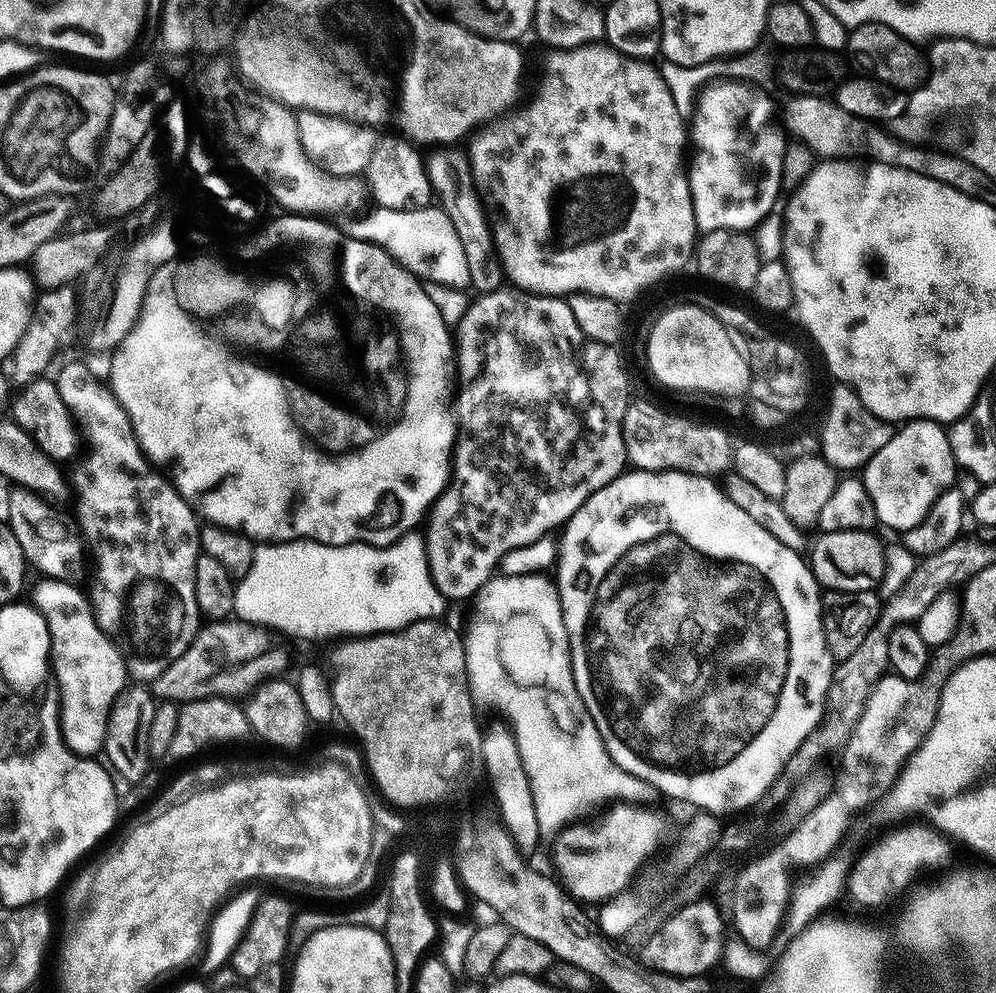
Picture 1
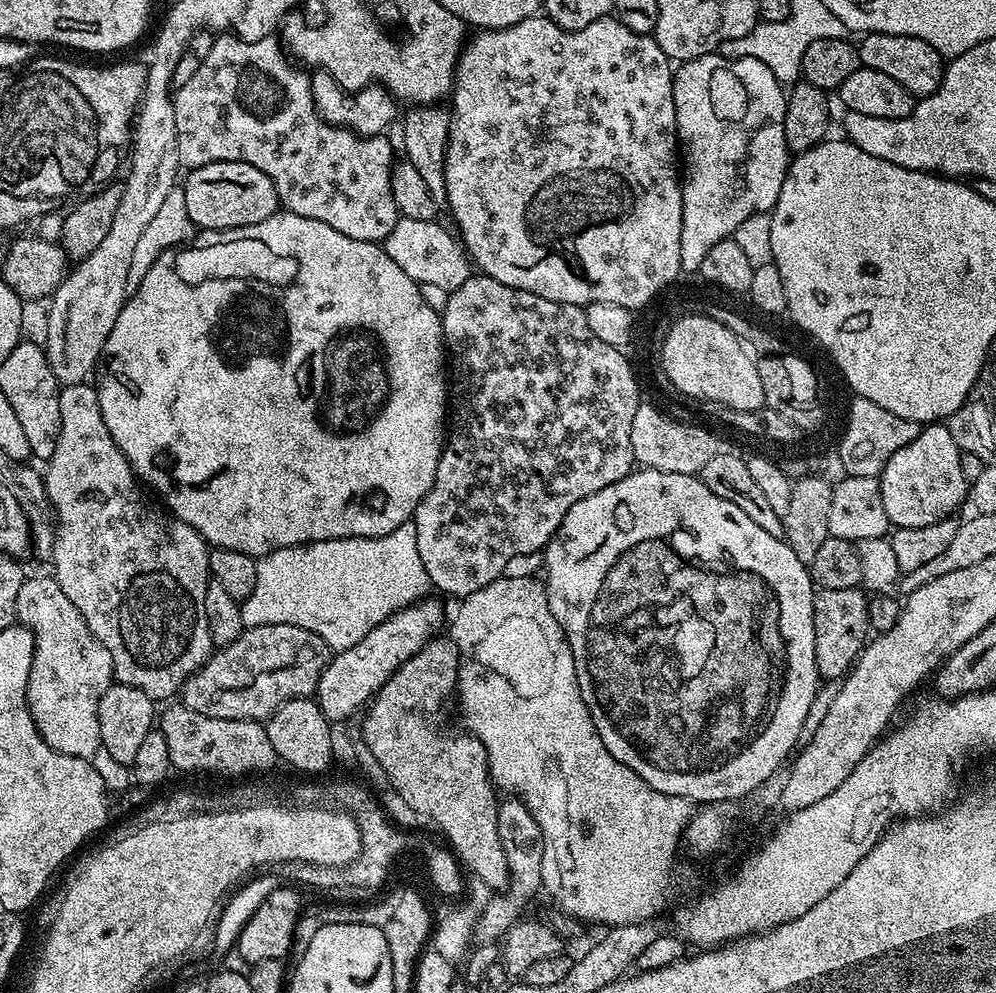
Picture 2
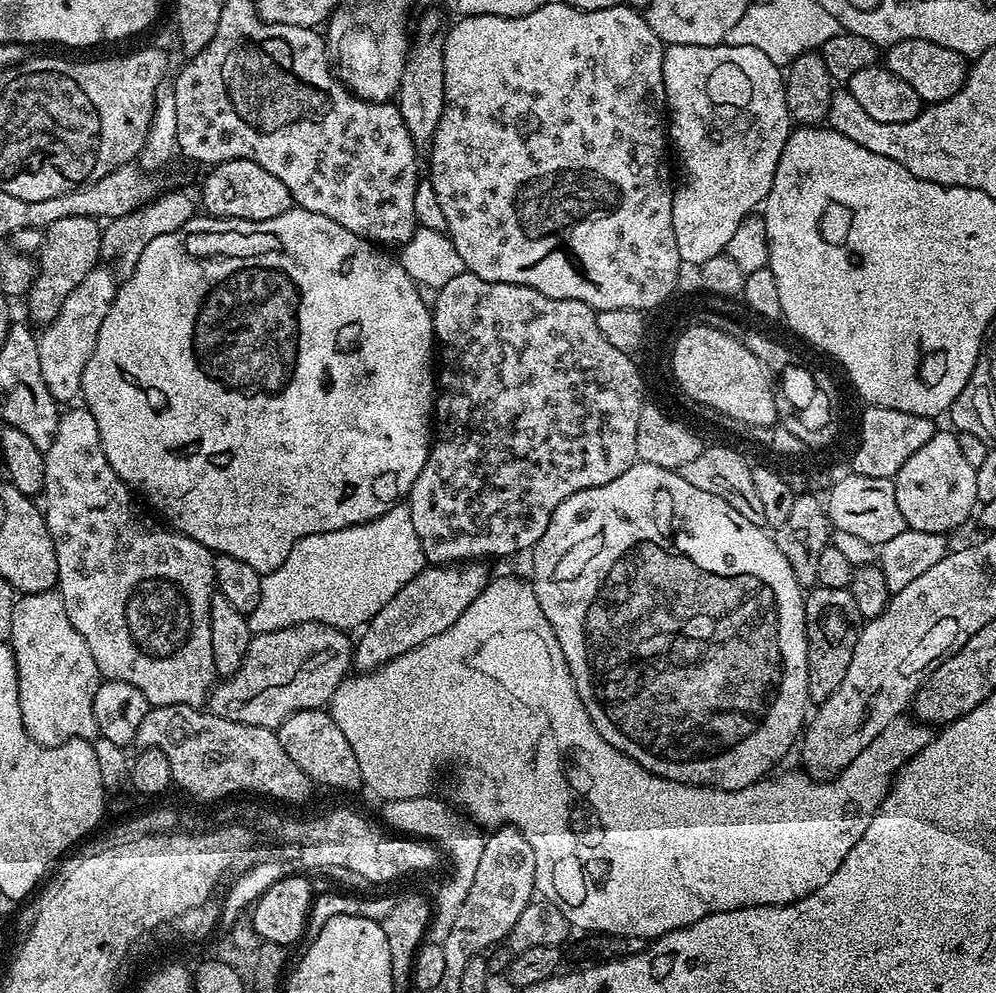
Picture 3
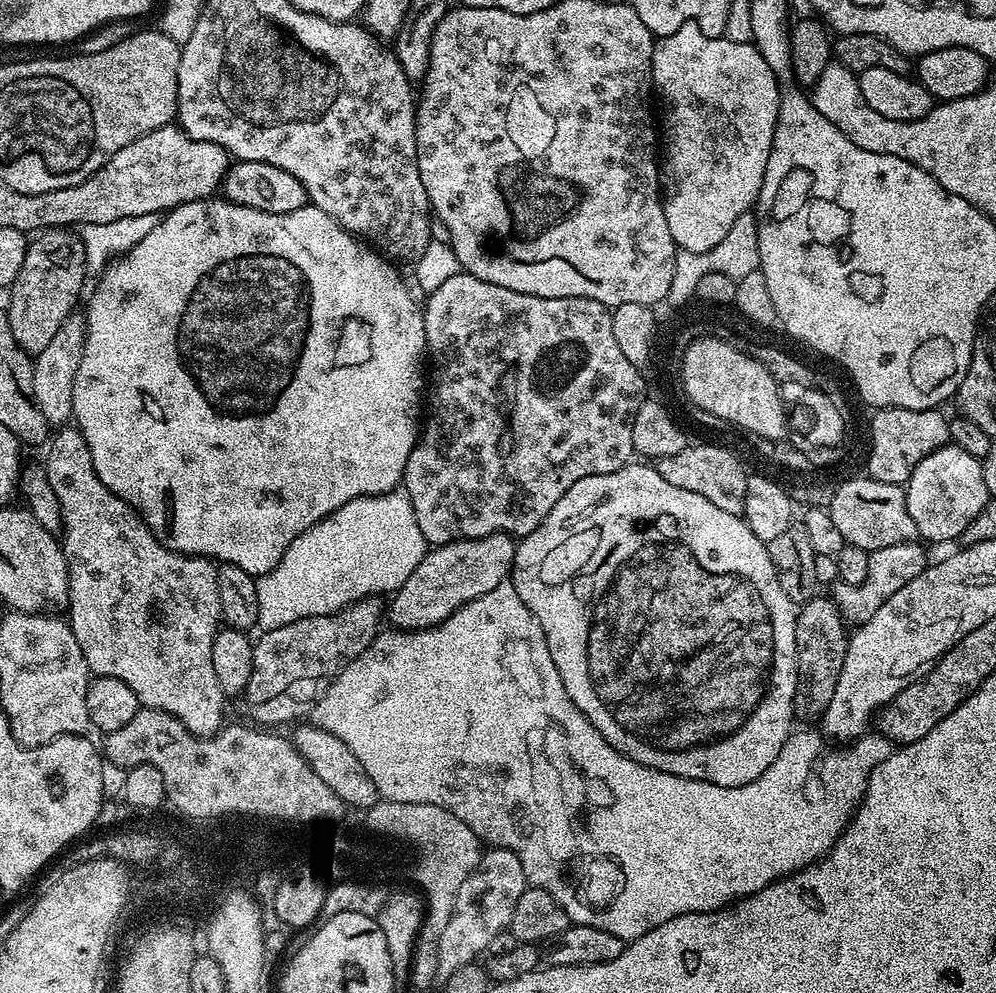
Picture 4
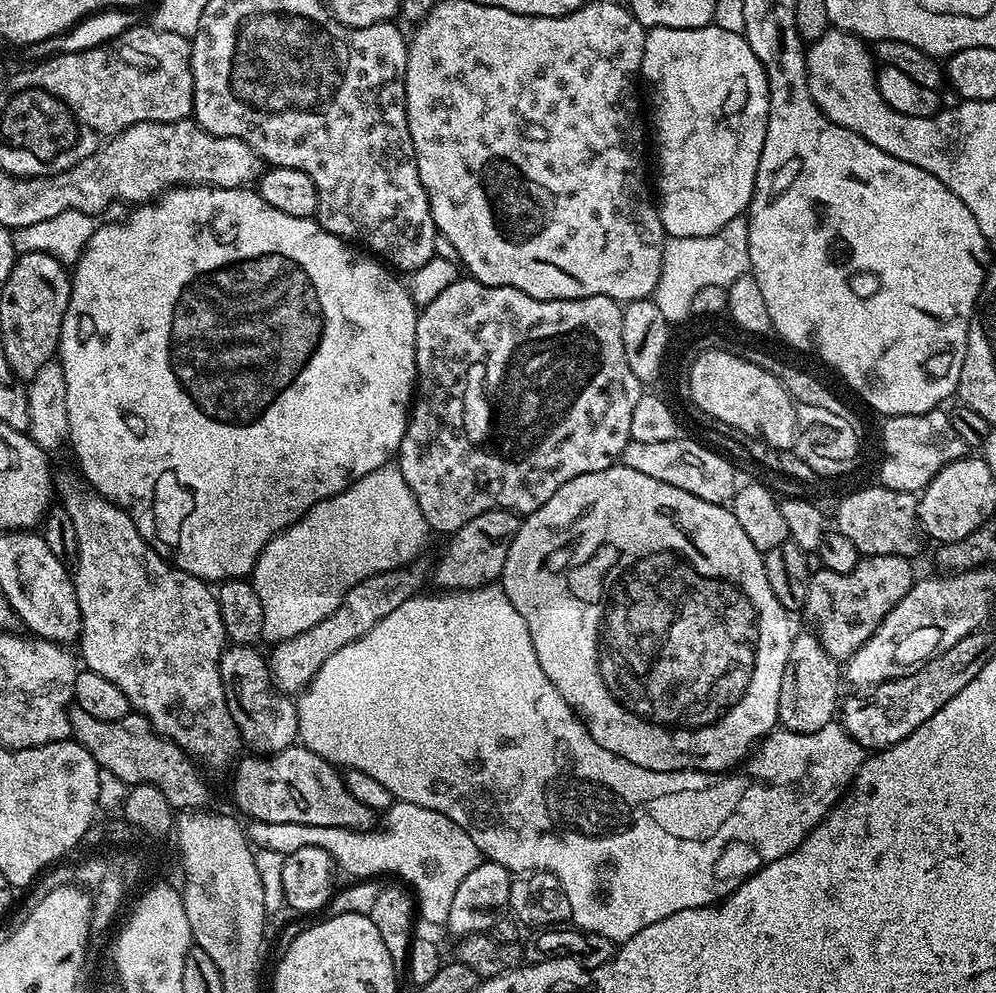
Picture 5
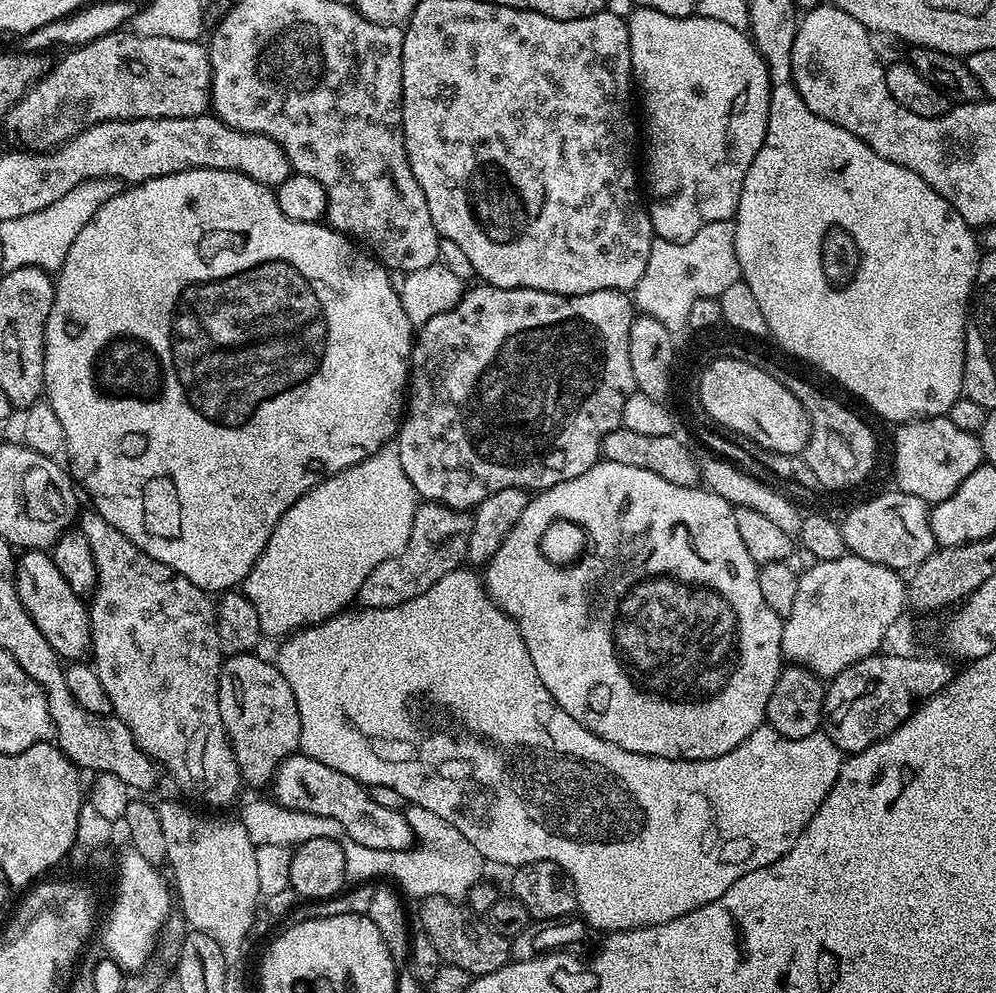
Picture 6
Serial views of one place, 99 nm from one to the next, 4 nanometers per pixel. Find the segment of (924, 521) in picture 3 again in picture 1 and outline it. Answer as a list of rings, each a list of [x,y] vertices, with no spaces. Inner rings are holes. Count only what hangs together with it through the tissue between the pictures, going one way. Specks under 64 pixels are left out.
[[[910,420],[903,425],[901,430],[893,431],[890,442],[870,458],[870,462],[862,469],[862,479],[870,498],[874,502],[876,519],[881,525],[893,528],[897,534],[909,532],[934,506],[934,502],[946,489],[953,487],[956,482],[958,465],[952,447],[948,441],[945,425],[935,420]]]

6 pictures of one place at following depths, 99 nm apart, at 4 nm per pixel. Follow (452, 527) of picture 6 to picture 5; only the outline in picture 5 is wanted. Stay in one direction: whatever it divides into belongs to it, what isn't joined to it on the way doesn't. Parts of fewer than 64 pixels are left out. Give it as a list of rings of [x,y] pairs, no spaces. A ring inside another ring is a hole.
[[[405,566],[389,572],[379,572],[358,582],[358,586],[351,588],[346,598],[342,598],[338,610],[334,610],[330,618],[322,618],[318,626],[310,626],[310,630],[302,630],[302,634],[294,638],[279,641],[273,647],[276,649],[273,650],[272,656],[267,657],[268,672],[272,676],[272,683],[275,684],[277,692],[285,694],[303,692],[322,666],[322,662],[330,658],[334,650],[340,650],[342,646],[362,638],[378,622],[382,622],[382,618],[386,618],[390,610],[398,610],[402,602],[417,595],[423,589],[420,587],[424,584],[424,572],[416,567]]]

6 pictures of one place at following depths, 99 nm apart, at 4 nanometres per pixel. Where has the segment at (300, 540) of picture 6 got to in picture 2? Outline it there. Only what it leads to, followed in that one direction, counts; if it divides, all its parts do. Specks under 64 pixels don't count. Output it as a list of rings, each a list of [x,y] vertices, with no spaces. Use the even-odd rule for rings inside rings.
[[[412,522],[398,526],[398,530],[378,538],[355,536],[345,540],[319,540],[317,544],[283,548],[259,557],[256,565],[258,582],[254,582],[254,594],[250,594],[250,598],[246,598],[240,605],[245,628],[271,624],[302,626],[302,630],[310,630],[322,637],[333,653],[362,642],[362,638],[366,638],[374,626],[386,622],[386,618],[427,597],[430,592],[428,575],[422,566],[422,558],[418,558],[418,538],[415,523]]]

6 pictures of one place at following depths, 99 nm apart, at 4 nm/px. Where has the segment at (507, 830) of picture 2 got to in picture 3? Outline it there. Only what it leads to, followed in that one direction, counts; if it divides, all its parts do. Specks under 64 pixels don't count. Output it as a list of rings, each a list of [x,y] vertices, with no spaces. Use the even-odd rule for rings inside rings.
[[[512,825],[491,831],[484,848],[470,892],[460,906],[454,925],[442,944],[446,975],[461,977],[467,962],[486,952],[496,942],[505,941],[514,923],[535,895],[537,859],[530,842]]]

